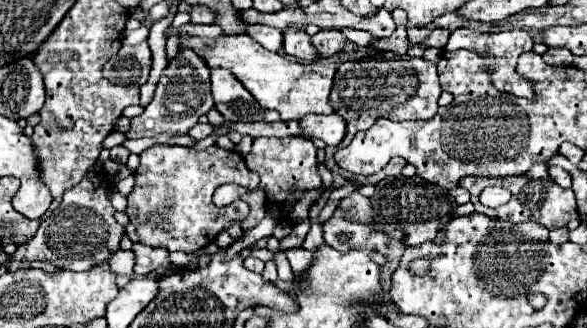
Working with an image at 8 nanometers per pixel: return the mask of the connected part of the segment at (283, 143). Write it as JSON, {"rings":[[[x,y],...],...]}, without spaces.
{"rings":[[[258,137],[254,139],[252,151],[246,155],[246,165],[250,171],[256,171],[260,175],[258,189],[266,193],[266,211],[272,213],[278,221],[298,223],[292,217],[292,209],[302,199],[302,195],[312,189],[326,189],[316,169],[316,147],[310,139],[304,137]]]}

